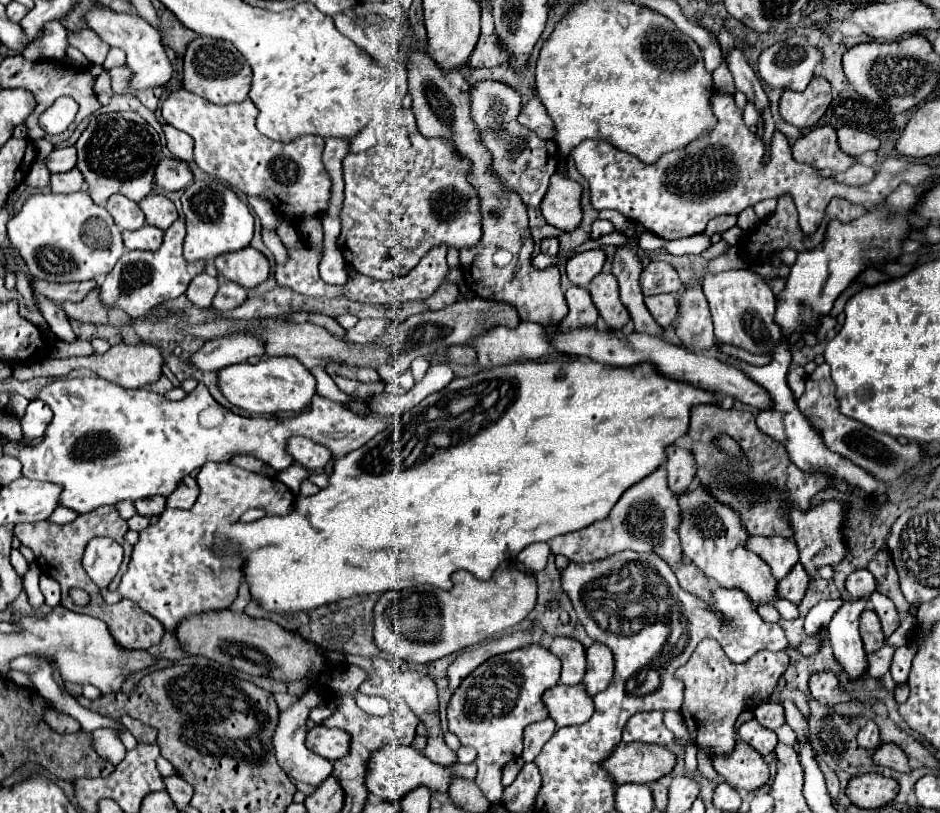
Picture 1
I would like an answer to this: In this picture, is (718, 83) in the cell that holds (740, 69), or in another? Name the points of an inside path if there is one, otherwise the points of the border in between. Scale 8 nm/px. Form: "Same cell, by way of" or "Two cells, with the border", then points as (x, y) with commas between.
Two cells, with the border (724, 62), (727, 64), (729, 71), (731, 71), (731, 75), (733, 76), (736, 90)

